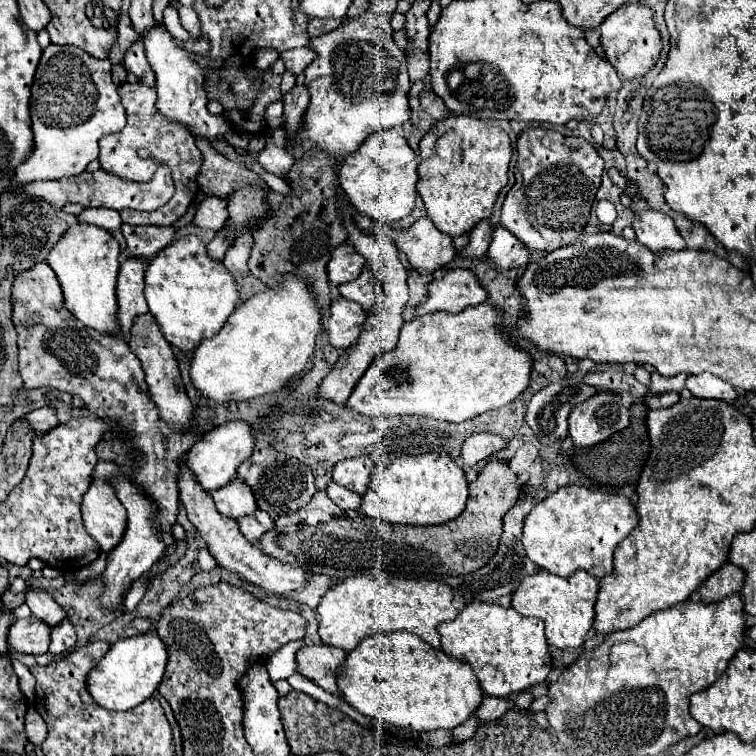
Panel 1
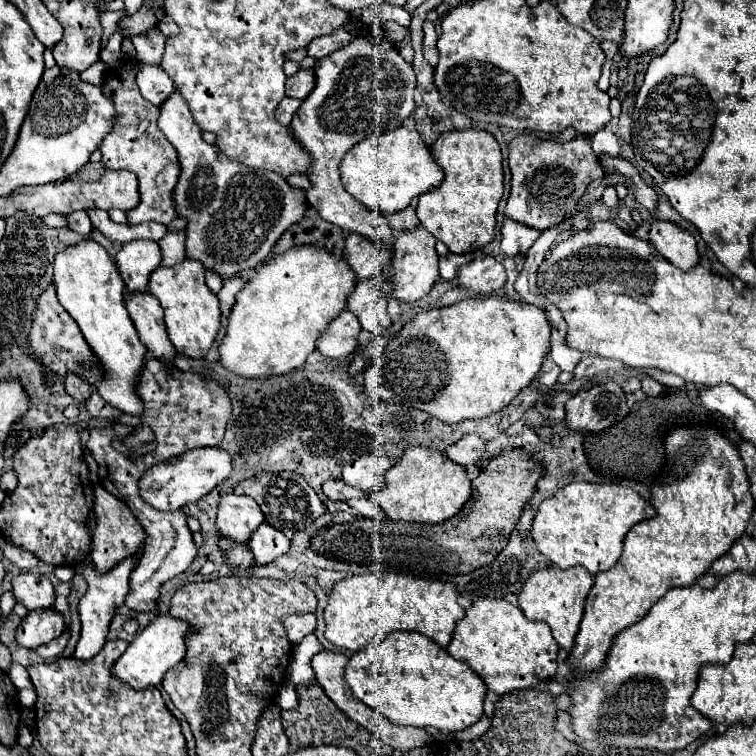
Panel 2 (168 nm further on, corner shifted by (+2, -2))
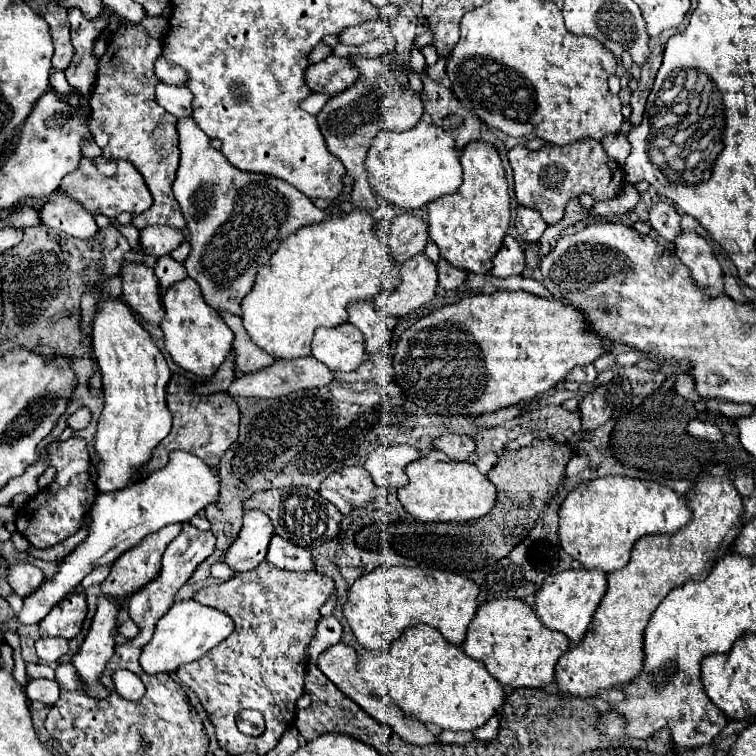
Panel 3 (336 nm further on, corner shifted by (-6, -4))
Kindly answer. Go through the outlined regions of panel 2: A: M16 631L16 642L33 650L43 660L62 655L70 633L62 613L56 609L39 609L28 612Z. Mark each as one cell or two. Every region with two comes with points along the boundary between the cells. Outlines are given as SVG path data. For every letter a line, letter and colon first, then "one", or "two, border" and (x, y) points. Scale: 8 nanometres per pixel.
A: two, border (66, 629), (57, 637), (39, 645), (34, 650)

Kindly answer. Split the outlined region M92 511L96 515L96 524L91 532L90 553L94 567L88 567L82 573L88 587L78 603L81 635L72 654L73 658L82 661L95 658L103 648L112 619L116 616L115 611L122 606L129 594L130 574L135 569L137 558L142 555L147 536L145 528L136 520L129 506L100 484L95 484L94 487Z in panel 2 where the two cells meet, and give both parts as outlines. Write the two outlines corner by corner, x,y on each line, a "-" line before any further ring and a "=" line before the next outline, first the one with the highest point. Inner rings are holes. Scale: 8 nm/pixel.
95,484
92,511
96,515
96,524
91,532
90,558
93,559
94,569
99,574
107,574
126,558
138,558
142,555
142,550
146,546
147,533
123,500
113,496
100,484
=
126,558
107,574
99,574
94,567
88,567
82,573
88,587
87,592
80,598
78,603
81,635
72,654
72,657
76,658
76,660
86,661
95,658
103,648
112,619
116,616
115,611
122,606
125,597
129,594
129,578
132,570
135,569
136,563
137,558

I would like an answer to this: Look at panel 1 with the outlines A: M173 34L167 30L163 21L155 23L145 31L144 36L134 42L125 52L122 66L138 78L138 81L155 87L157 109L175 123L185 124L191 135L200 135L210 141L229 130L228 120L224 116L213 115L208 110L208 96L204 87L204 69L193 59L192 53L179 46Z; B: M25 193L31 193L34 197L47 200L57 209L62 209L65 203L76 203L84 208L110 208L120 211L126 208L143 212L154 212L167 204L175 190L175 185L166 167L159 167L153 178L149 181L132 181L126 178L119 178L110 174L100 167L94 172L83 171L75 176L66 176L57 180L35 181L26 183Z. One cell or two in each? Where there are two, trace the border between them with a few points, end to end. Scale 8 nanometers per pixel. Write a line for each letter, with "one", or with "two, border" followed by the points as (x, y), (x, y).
A: two, border (141, 38), (145, 59), (153, 74), (154, 86)
B: one

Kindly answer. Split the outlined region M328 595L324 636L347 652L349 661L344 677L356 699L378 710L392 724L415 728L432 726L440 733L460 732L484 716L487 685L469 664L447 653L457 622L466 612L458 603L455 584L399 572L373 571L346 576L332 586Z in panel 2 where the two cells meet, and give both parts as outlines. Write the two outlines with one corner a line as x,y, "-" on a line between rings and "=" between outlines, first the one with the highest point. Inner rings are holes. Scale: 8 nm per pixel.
373,571
346,576
332,586
328,595
329,602
324,609
324,636
347,654
378,644
389,633
399,630
420,632
447,649
457,622
466,612
458,603
459,593
452,582
399,572
=
415,631
391,632
382,642
348,654
344,677
356,699
378,710
392,724
415,728
433,727
440,733
457,733
475,724
484,716
487,685
469,664
452,658
431,638

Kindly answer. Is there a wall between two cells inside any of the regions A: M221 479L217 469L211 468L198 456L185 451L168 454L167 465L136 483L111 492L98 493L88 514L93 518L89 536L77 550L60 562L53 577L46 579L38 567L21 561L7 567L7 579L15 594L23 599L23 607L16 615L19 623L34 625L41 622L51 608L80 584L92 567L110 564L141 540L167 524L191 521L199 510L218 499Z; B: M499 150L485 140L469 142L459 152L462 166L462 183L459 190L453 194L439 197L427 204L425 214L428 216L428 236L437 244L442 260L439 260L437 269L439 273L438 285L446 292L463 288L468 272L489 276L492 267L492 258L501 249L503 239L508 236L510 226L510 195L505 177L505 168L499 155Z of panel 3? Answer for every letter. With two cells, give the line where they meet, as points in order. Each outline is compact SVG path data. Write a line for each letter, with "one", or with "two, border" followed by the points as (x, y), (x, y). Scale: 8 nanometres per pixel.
A: two, border (46, 579), (37, 590), (23, 599)
B: two, border (442, 259), (447, 259), (453, 265), (468, 271)

